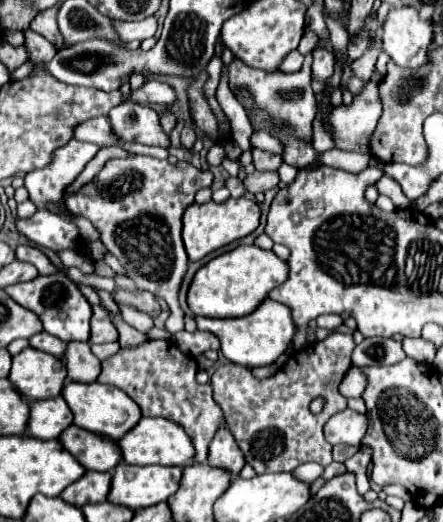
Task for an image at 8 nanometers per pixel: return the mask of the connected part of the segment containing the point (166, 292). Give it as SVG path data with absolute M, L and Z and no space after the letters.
M130 154L128 158L108 160L88 184L64 196L66 208L72 214L84 216L94 224L108 252L118 258L136 286L166 300L172 310L166 322L170 334L184 328L184 312L178 302L180 284L188 268L188 256L182 244L182 214L194 202L202 180L210 186L212 172L202 172L188 162L172 166L166 160Z

